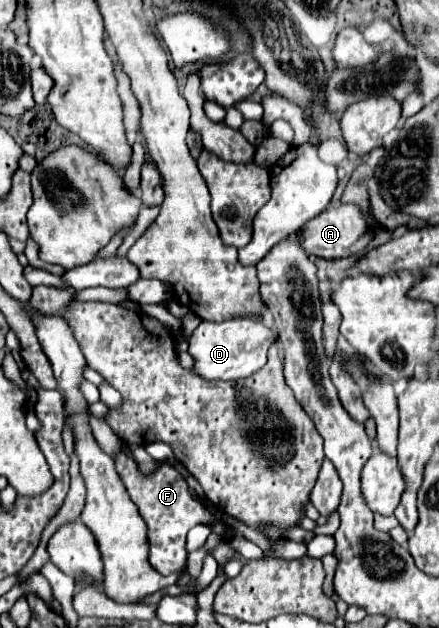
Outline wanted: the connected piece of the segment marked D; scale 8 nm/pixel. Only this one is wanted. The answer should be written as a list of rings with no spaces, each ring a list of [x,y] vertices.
[[[239,317],[223,323],[201,321],[189,339],[189,353],[195,357],[195,373],[205,379],[241,379],[267,363],[267,351],[275,341],[277,333],[257,319]]]

